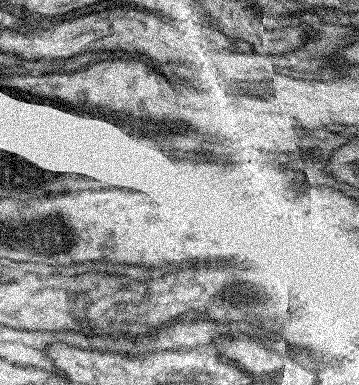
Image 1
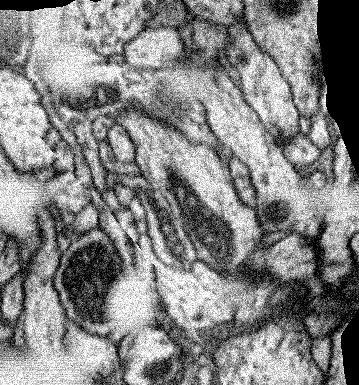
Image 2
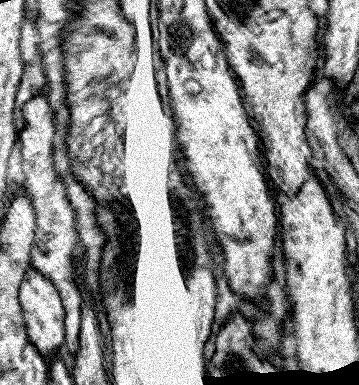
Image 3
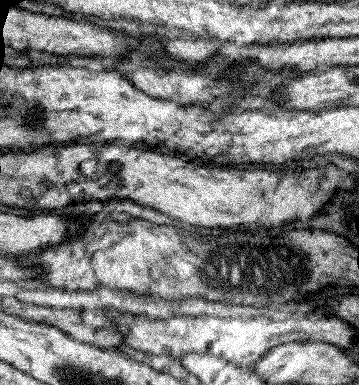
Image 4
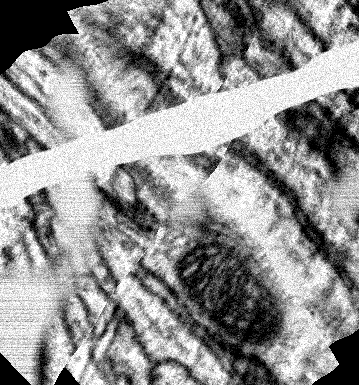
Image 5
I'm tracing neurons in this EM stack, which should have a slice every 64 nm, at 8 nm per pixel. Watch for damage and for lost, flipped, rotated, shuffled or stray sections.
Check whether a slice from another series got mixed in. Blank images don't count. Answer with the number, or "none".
2

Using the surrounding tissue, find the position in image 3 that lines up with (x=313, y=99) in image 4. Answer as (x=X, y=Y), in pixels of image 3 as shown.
(x=355, y=268)

